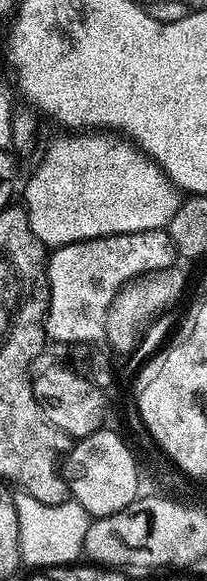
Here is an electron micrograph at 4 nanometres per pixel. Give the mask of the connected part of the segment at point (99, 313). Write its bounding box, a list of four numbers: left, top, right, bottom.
[45,230,179,345]

